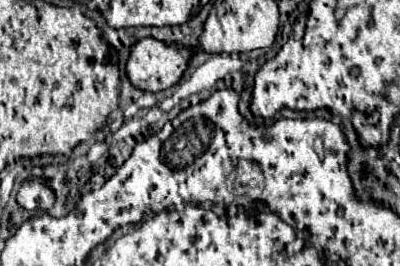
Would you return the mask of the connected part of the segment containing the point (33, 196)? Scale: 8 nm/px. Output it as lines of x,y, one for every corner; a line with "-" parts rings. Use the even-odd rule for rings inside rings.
33,177
23,181
19,193
17,193
17,203
27,209
27,211
35,211
35,209
49,209
55,203
55,193
53,189
47,185
47,179
43,177

